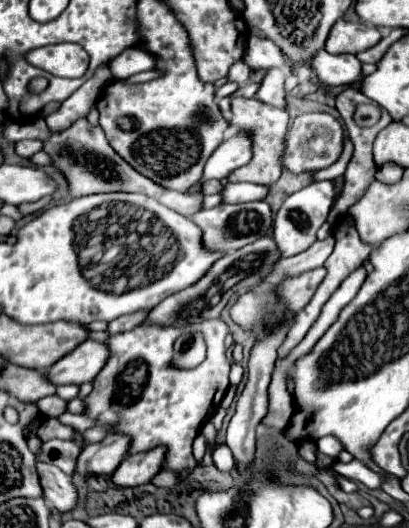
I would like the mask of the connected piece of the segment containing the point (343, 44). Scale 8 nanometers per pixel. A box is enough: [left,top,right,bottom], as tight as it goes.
[324,19,382,55]

